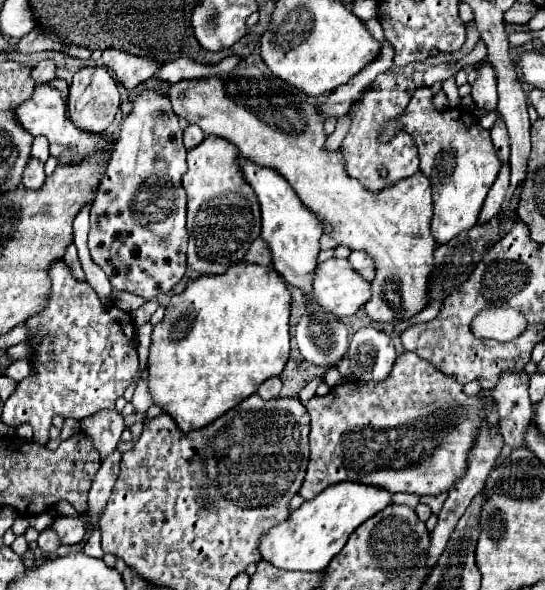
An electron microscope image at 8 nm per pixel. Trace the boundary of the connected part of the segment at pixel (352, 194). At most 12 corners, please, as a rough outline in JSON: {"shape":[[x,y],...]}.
{"shape":[[276,76],[170,86],[174,112],[278,170],[376,264],[372,320],[426,304],[436,240],[418,170],[378,192]]}

